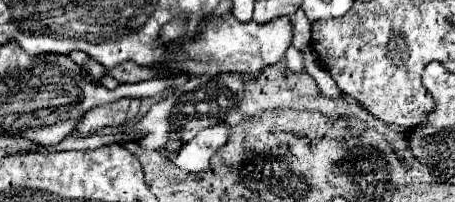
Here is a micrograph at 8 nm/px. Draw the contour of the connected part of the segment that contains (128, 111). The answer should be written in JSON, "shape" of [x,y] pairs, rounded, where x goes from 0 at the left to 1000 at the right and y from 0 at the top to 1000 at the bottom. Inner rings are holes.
{"shape":[[[257,490],[248,510],[204,530],[174,599],[169,649],[196,658],[231,619],[270,619],[275,599],[297,579],[297,559],[305,550],[305,520],[310,520],[310,490]]]}

